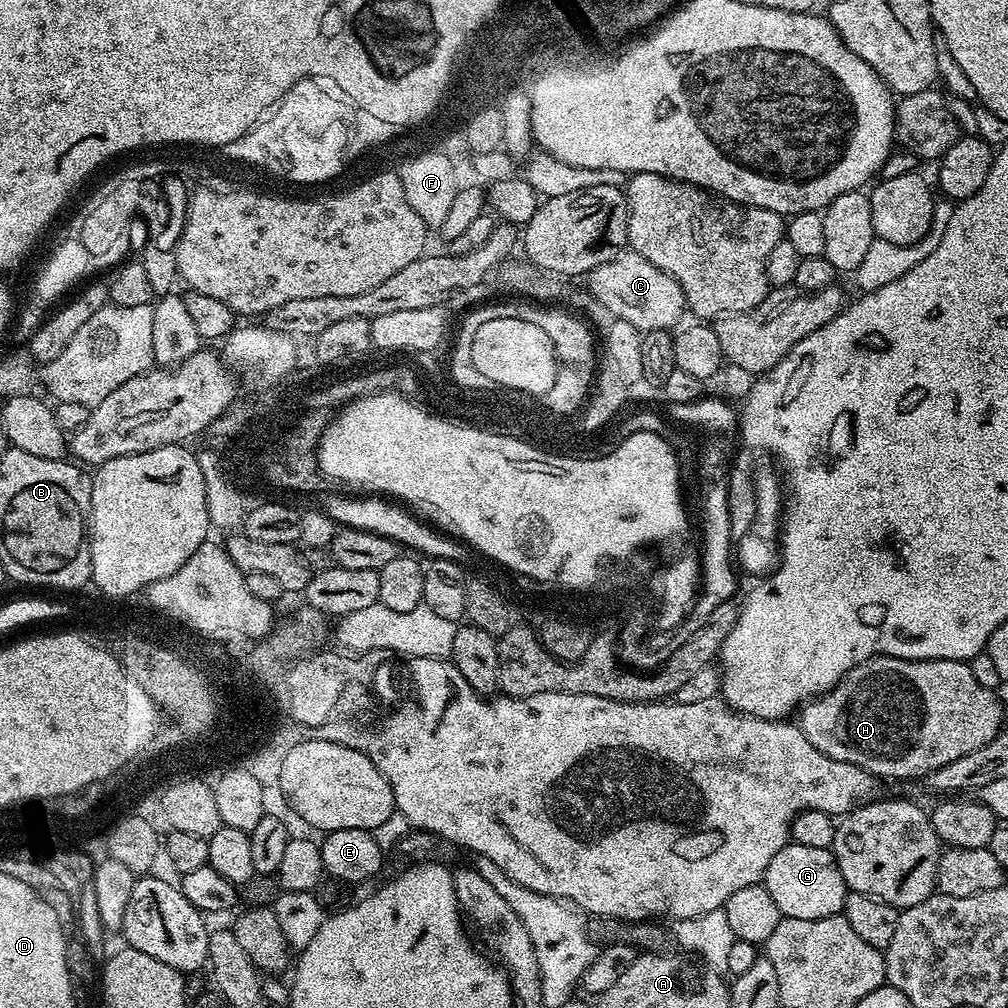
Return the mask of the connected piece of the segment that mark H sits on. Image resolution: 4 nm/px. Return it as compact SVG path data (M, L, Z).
M875 656L873 660L867 660L854 666L854 670L847 672L824 695L814 696L807 701L799 709L798 723L810 743L818 746L818 750L822 750L822 754L826 754L830 758L834 758L838 762L850 762L854 766L862 766L862 770L866 770L877 778L889 776L892 780L912 780L915 776L917 778L928 776L934 770L938 770L938 766L947 766L950 762L958 762L958 758L962 758L965 754L971 754L973 750L978 750L978 746L986 746L986 742L990 742L1001 732L1003 724L1000 723L1004 720L1004 708L1000 705L996 694L993 689L982 686L982 682L978 682L978 678L974 678L971 663L963 660L903 660L893 656Z

